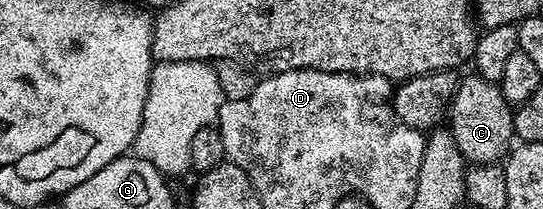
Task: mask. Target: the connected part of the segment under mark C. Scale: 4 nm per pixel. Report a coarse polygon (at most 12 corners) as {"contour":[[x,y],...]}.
{"contour":[[460,79],[449,127],[464,160],[493,164],[516,139],[498,84]]}

